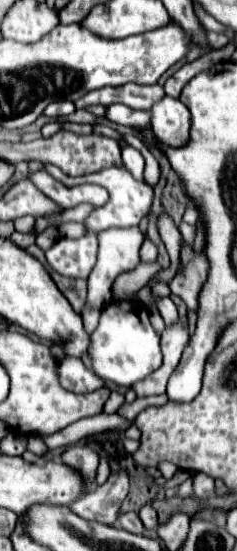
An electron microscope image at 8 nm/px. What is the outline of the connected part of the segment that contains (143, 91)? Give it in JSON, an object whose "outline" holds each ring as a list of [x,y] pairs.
{"outline":[[[125,83],[119,87],[103,87],[89,91],[81,99],[75,101],[77,109],[87,109],[91,105],[113,105],[113,103],[123,103],[131,109],[141,109],[147,111],[155,99],[161,99],[165,95],[161,85],[137,85],[137,83]]]}

